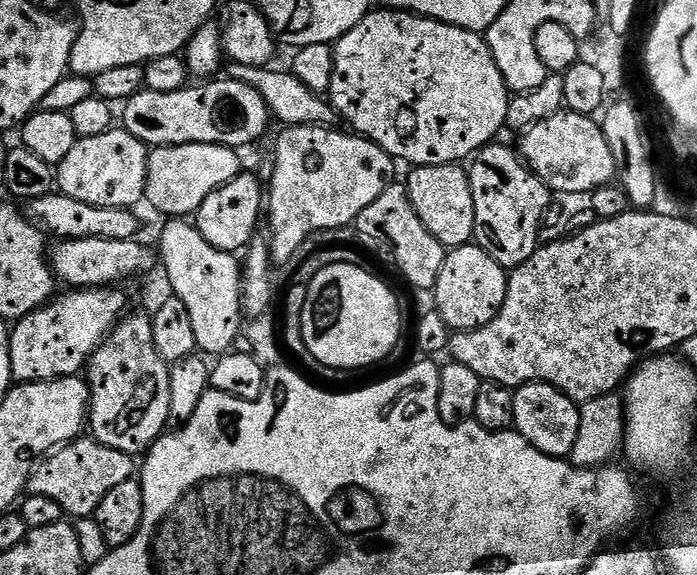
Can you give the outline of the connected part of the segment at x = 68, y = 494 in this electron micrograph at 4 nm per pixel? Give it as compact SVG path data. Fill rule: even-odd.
M77 438L71 440L69 444L57 447L47 459L37 463L32 476L28 479L26 488L33 496L50 498L59 506L61 513L68 515L69 512L72 516L91 517L102 498L110 490L114 490L114 486L122 486L122 482L133 479L137 468L137 461L133 457L127 456L124 452L110 450L110 446L102 446L98 441L91 438Z

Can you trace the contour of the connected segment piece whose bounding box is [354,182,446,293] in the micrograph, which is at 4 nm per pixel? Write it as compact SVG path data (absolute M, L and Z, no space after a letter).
M389 183L362 214L358 214L354 225L356 236L376 256L381 256L392 268L404 275L404 280L420 292L431 293L438 282L438 274L444 265L446 250L430 234L413 210L408 198L407 187L403 183Z

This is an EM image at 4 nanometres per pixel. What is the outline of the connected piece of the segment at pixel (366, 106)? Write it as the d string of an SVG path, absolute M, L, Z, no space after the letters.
M376 10L369 11L367 16L336 41L332 54L332 77L330 86L326 93L335 115L340 116L349 124L355 135L363 136L365 140L375 142L385 154L392 157L393 161L405 160L408 166L425 168L426 166L442 166L443 164L460 164L476 155L480 149L484 148L497 139L496 136L508 123L508 101L510 93L498 66L492 57L492 51L488 48L488 41L479 32L467 32L465 28L459 28L453 24L443 24L441 20L429 20L427 16L418 16L410 12L399 10Z

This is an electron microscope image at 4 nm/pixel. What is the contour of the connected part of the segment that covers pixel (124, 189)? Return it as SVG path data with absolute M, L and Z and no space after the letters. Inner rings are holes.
M114 126L106 134L94 134L94 138L79 138L74 150L70 150L70 154L66 154L66 158L62 158L62 162L55 165L55 187L59 195L69 196L90 206L135 209L137 207L135 204L144 200L149 151L149 145L138 142L138 138L131 136L123 126Z

